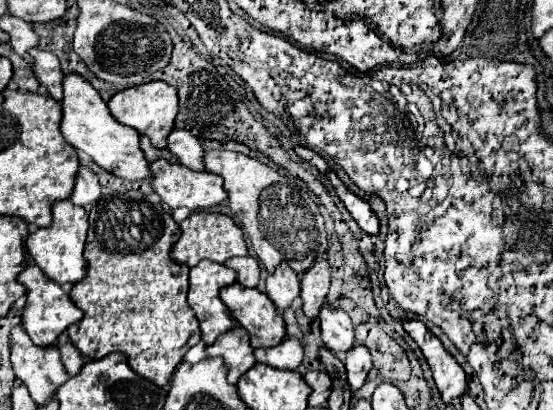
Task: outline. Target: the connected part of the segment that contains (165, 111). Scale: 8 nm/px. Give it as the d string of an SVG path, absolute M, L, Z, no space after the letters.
M153 80L153 82L147 82L147 84L131 86L131 88L125 88L125 90L117 92L107 104L109 104L111 116L113 116L117 122L135 128L139 134L145 134L145 136L141 136L139 144L141 144L141 150L143 150L143 154L145 154L145 158L147 158L149 162L153 162L153 160L157 160L157 158L165 158L165 160L169 160L169 162L177 162L177 158L175 158L169 150L165 150L167 134L173 130L173 124L175 124L177 102L179 102L179 98L177 98L175 88L171 88L169 84L165 84L165 82L161 82L161 80Z

